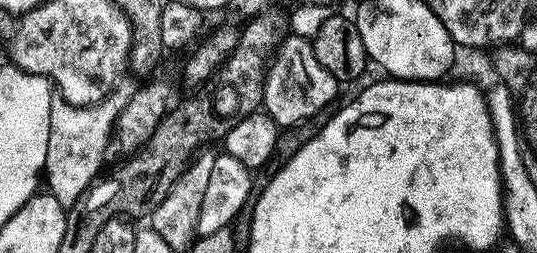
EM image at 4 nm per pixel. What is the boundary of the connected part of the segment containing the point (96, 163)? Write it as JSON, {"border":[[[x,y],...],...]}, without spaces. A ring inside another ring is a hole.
{"border":[[[124,76],[98,106],[70,106],[60,96],[52,97],[49,108],[49,148],[45,152],[46,189],[65,208],[82,198],[100,177],[99,169],[107,158],[107,145],[113,142],[115,122],[133,96],[137,82],[134,77]]]}

